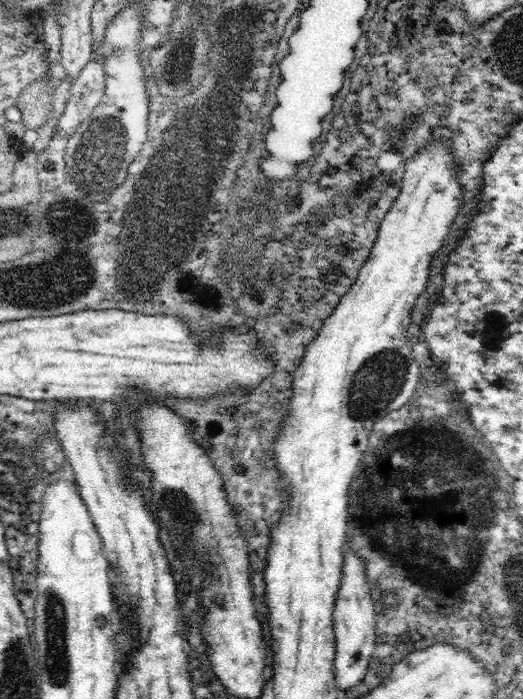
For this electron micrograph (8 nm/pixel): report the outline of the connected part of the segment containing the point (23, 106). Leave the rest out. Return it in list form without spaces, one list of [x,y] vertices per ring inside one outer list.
[[[50,75],[33,80],[20,92],[17,108],[27,129],[37,131],[52,115],[51,100],[58,83]]]

